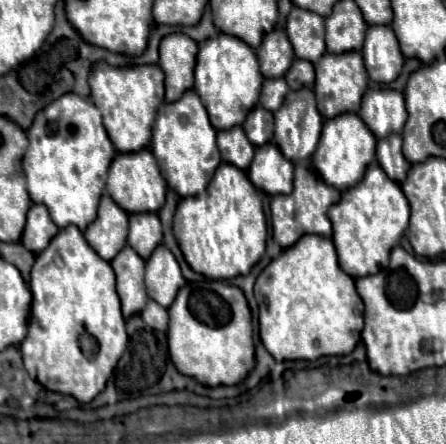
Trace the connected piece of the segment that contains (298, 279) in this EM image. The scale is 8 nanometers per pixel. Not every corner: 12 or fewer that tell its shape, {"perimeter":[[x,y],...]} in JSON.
{"perimeter":[[303,236],[255,282],[277,360],[347,356],[355,280],[329,238]]}

